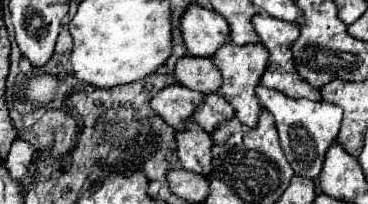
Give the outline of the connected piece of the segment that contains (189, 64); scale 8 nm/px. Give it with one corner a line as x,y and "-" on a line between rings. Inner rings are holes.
191,55
179,59
175,67
175,77
181,85
201,91
205,95
207,91
221,91
221,71
211,59

